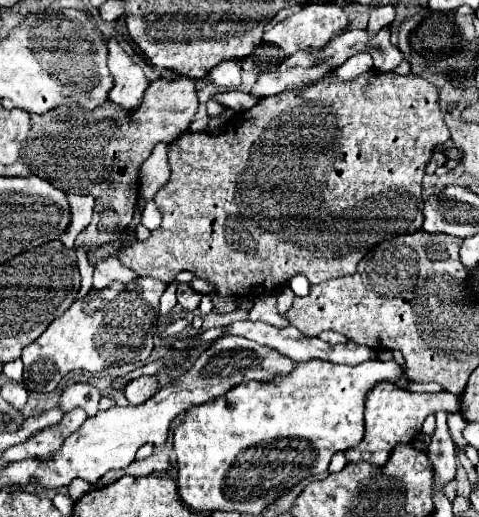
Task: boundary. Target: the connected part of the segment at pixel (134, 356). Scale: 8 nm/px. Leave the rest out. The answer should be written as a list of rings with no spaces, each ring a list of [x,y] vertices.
[[[138,277],[132,283],[112,283],[106,289],[90,289],[86,297],[76,299],[64,315],[54,319],[48,329],[34,341],[30,347],[22,351],[22,361],[24,361],[24,381],[26,389],[30,391],[52,391],[60,383],[60,379],[76,369],[86,369],[90,373],[98,373],[108,365],[118,365],[118,363],[136,363],[136,361],[146,361],[154,343],[152,343],[152,333],[158,317],[158,299],[162,291],[166,289],[164,283],[158,283],[156,279],[144,279]]]

